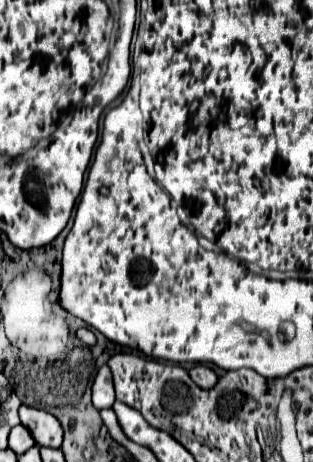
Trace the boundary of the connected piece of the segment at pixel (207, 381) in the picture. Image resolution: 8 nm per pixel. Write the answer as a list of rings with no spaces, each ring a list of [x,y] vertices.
[[[197,364],[197,366],[193,366],[191,370],[189,370],[189,376],[191,376],[191,380],[197,384],[197,386],[201,386],[201,388],[213,388],[213,384],[217,384],[217,376],[215,376],[215,372],[211,370],[211,368],[207,368],[207,366],[203,366],[203,364]]]

